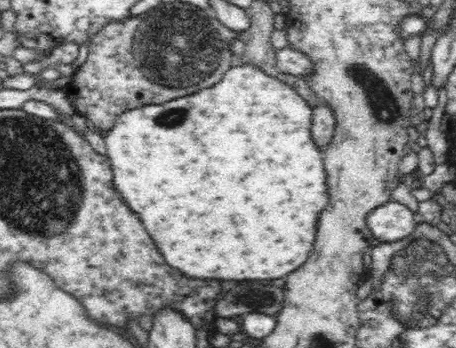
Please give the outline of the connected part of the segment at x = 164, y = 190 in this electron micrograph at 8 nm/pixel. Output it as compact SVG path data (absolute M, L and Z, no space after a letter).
M251 64L233 65L224 73L224 78L212 88L200 90L192 96L182 96L178 100L170 100L166 104L149 104L127 110L121 114L103 138L106 156L112 164L114 188L128 204L132 212L136 212L152 236L156 248L162 252L166 262L180 270L184 276L202 278L202 280L276 280L284 278L298 266L306 262L310 256L314 238L316 238L316 218L318 212L328 204L326 192L326 172L322 164L322 152L314 146L310 136L310 120L312 108L302 100L302 96L294 92L294 88L274 76L268 76L261 68Z

